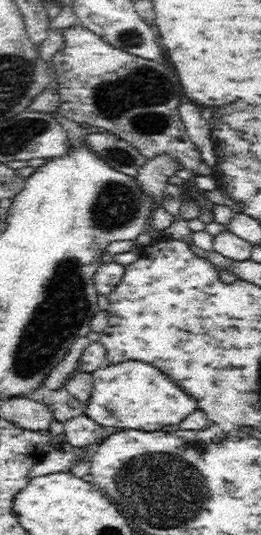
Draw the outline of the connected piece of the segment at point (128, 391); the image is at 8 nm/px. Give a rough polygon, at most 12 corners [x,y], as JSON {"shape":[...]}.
{"shape":[[150,363],[91,374],[85,413],[104,427],[158,431],[198,409]]}

